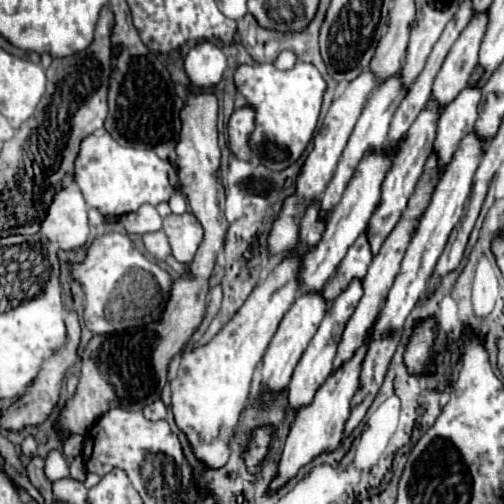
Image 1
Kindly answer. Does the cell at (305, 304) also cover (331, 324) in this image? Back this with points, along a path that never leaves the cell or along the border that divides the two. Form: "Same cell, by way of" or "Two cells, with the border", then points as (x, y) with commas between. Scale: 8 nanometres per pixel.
Two cells, with the border (287, 389), (298, 361), (300, 361), (306, 347), (308, 347), (312, 337), (316, 334), (330, 305)

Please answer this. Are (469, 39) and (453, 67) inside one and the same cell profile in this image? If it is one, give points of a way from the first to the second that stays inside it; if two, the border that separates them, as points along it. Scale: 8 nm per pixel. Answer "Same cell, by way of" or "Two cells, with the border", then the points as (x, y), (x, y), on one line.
Same cell, by way of (459, 50)

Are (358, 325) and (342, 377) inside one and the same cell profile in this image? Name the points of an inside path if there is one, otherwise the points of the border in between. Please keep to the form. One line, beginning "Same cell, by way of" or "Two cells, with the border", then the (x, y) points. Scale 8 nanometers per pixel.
Two cells, with the border (333, 370), (338, 369), (343, 362), (347, 361), (347, 358), (351, 358), (351, 354), (354, 354), (355, 350), (364, 342), (368, 329), (375, 324)

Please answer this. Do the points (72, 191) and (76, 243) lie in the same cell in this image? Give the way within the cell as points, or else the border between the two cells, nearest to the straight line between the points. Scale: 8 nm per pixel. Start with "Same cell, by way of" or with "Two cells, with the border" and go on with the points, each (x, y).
Same cell, by way of (78, 239)

